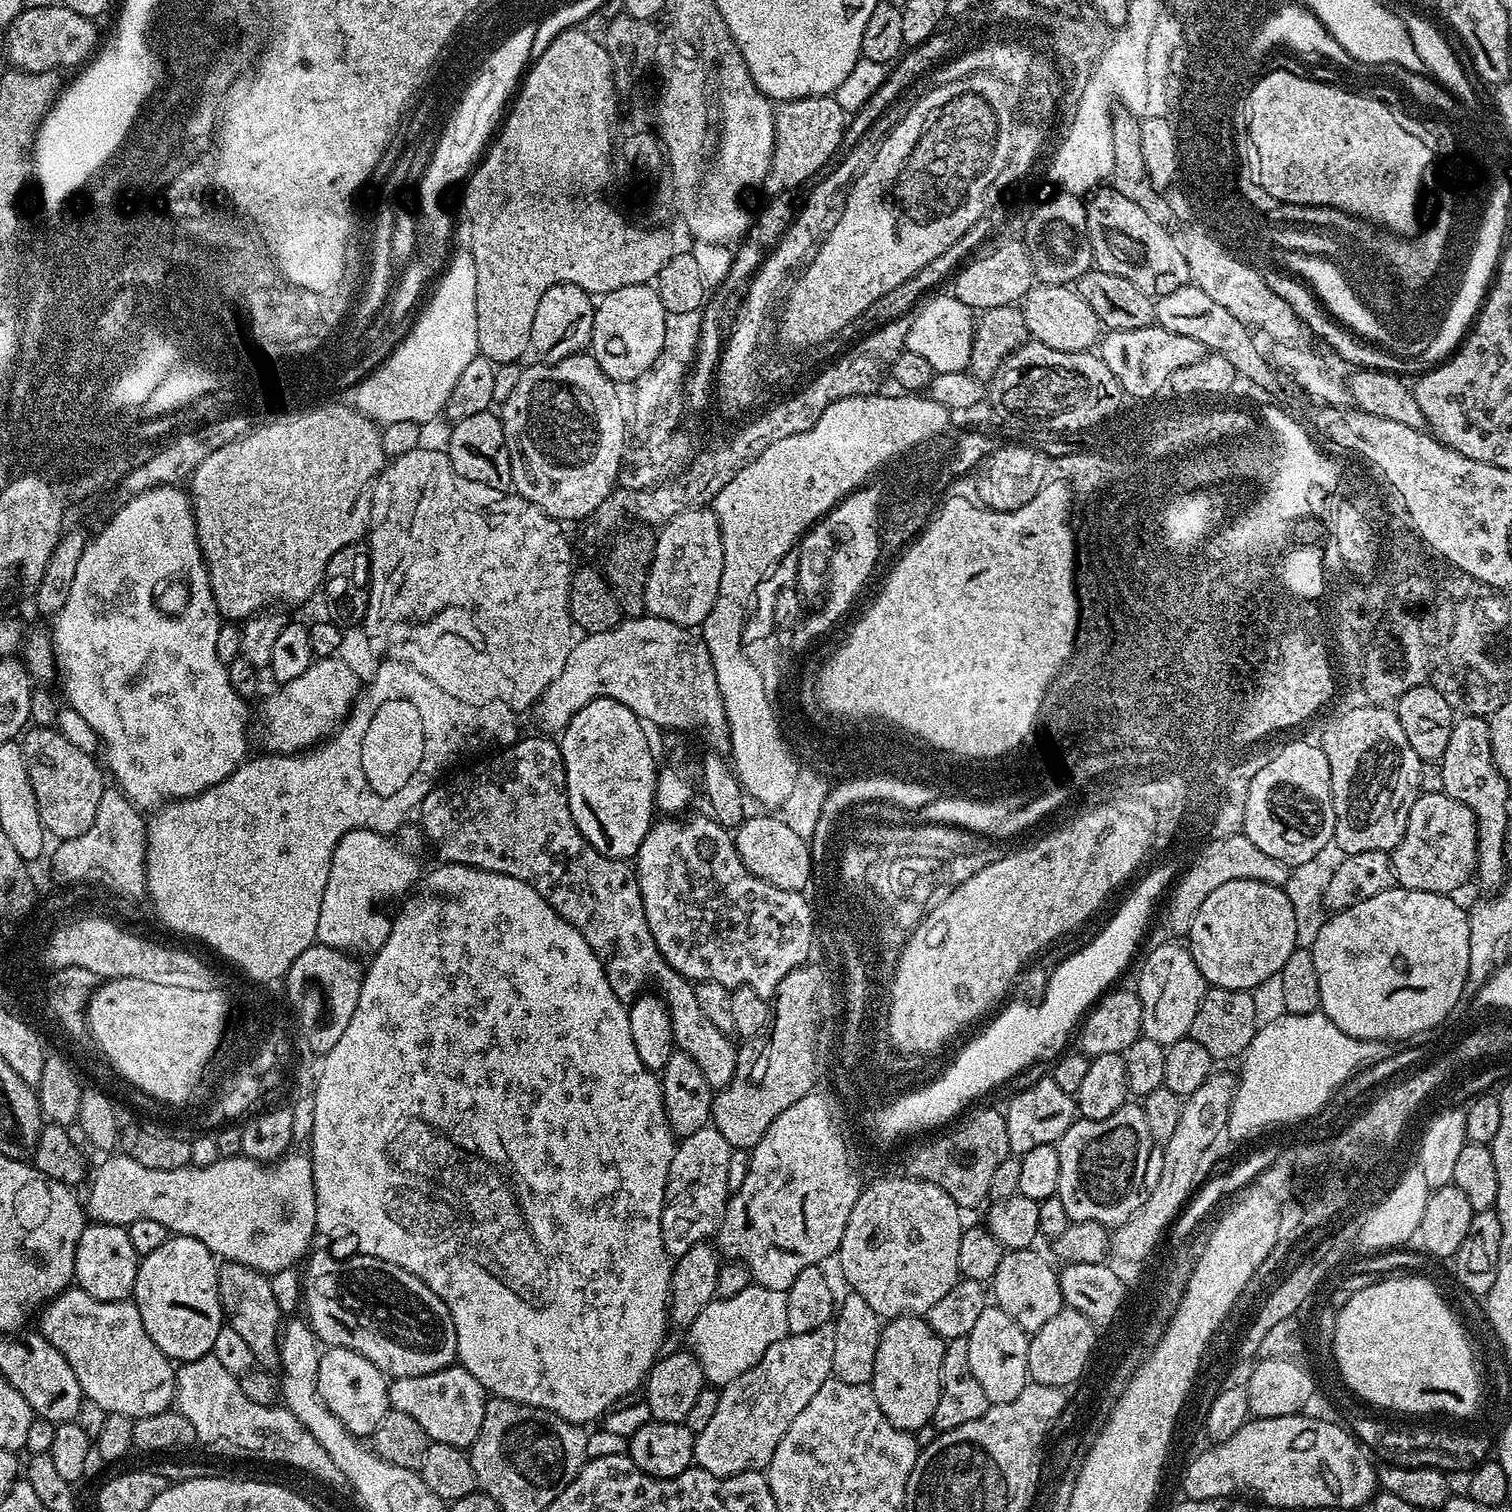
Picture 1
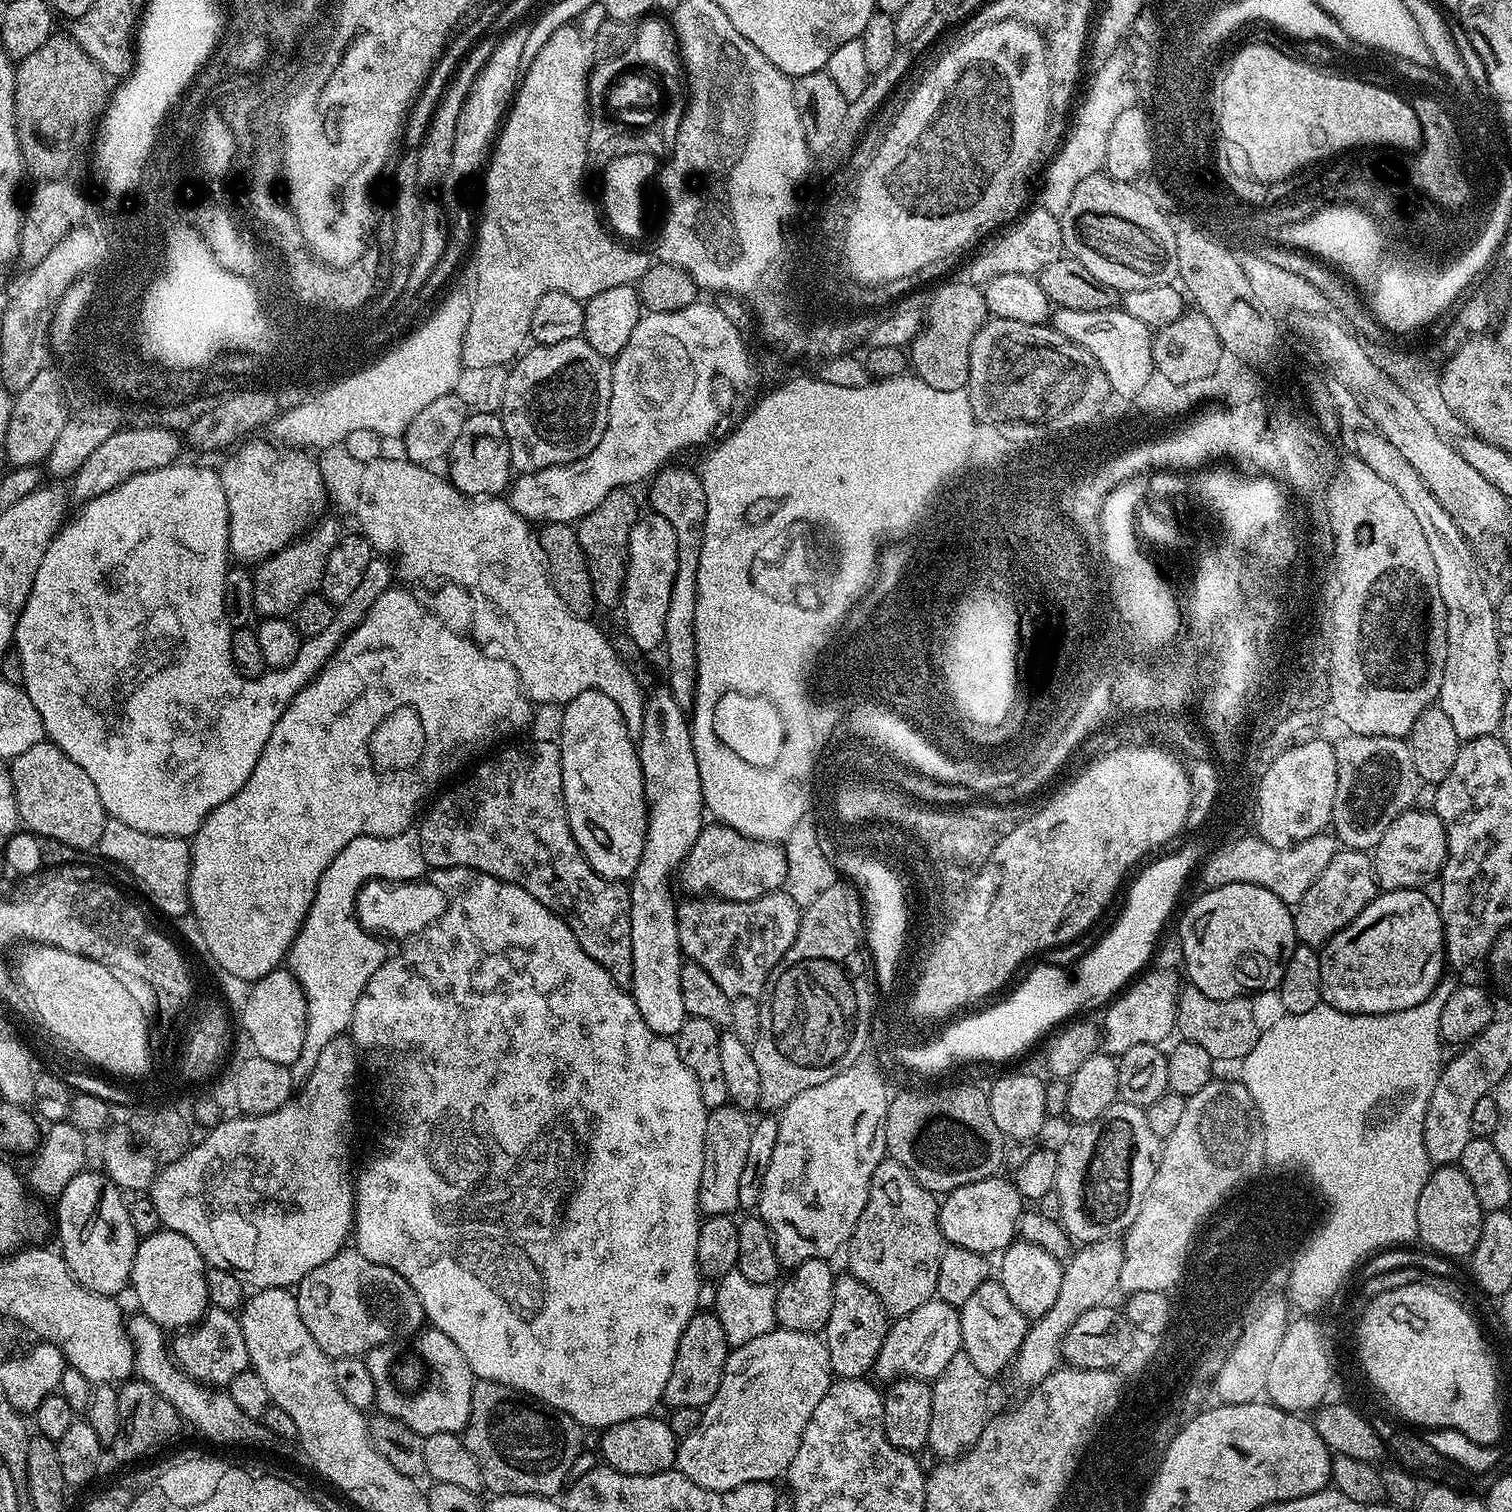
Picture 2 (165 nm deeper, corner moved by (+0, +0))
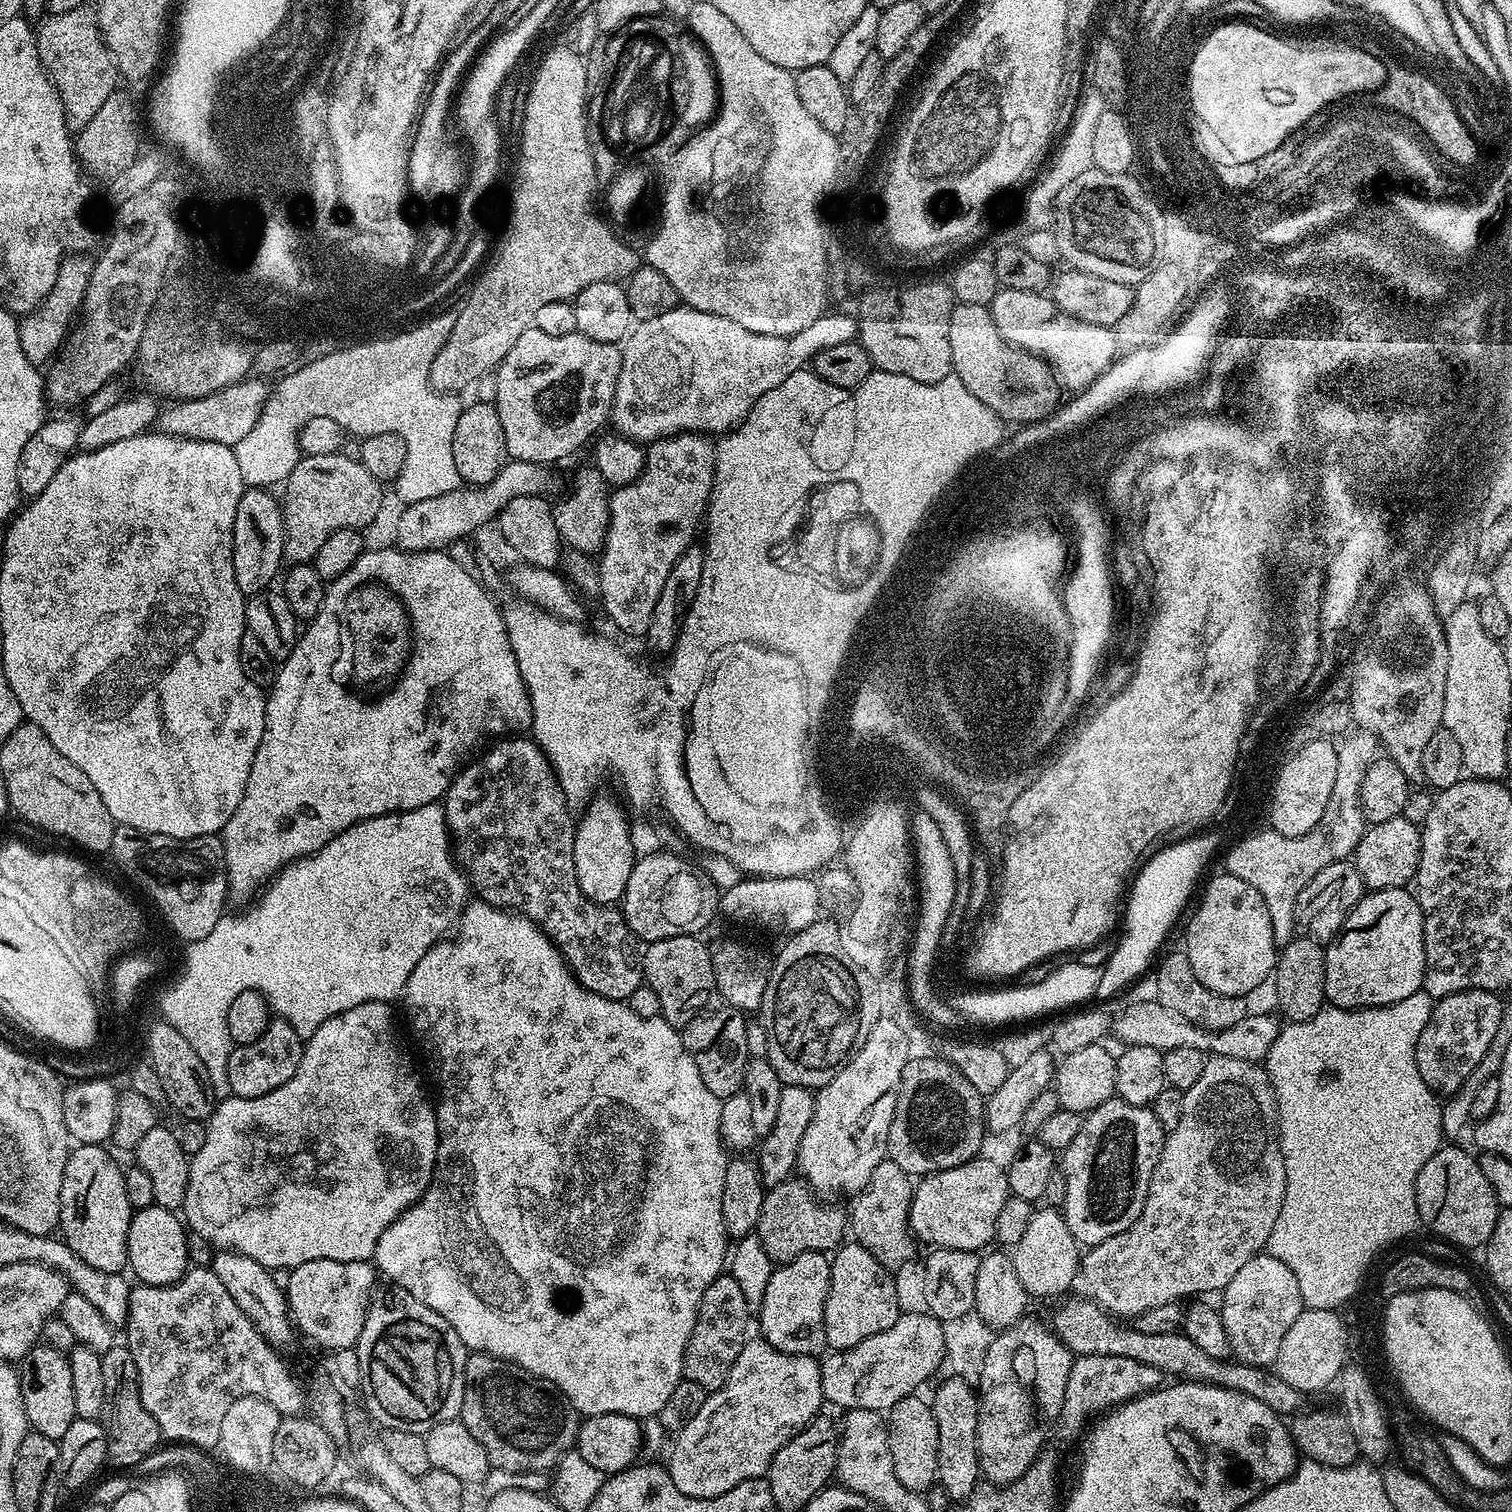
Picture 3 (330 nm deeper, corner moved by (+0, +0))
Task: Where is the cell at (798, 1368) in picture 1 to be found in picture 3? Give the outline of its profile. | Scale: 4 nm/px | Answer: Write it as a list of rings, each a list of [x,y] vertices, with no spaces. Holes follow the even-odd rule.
[[[763,1338],[749,1339],[734,1366],[730,1366],[730,1374],[723,1386],[709,1394],[702,1410],[686,1422],[681,1432],[675,1433],[676,1449],[666,1461],[674,1486],[687,1496],[714,1498],[726,1494],[726,1490],[734,1490],[738,1482],[761,1479],[774,1454],[778,1454],[778,1450],[782,1450],[782,1446],[786,1446],[786,1442],[790,1442],[790,1438],[802,1431],[815,1416],[821,1415],[823,1408],[820,1407],[825,1407],[826,1401],[820,1365],[821,1361],[815,1356],[791,1356],[770,1346]]]

